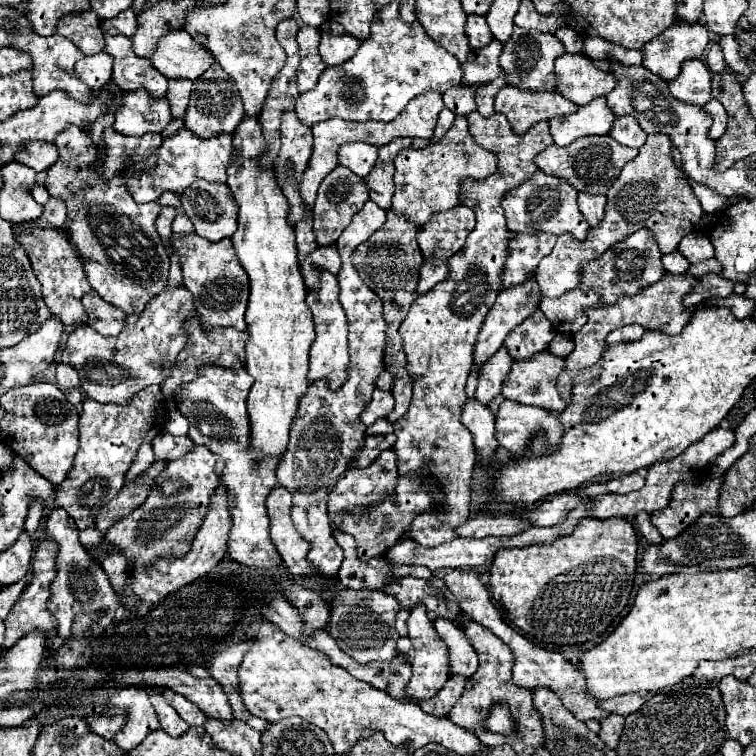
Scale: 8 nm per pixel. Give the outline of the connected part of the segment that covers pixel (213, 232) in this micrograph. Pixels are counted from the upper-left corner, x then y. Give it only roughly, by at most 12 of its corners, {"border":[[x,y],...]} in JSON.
{"border":[[195,181],[181,195],[195,233],[231,237],[237,205],[225,183]]}

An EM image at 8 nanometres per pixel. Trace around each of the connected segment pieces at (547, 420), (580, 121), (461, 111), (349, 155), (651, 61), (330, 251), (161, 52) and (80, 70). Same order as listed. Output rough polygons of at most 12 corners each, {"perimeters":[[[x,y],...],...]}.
{"perimeters":[[[503,401],[495,437],[513,455],[527,455],[545,433],[557,447],[563,425],[545,409]],[[605,97],[579,107],[571,117],[549,121],[555,145],[585,135],[607,135],[615,113]],[[465,85],[447,89],[443,103],[455,115],[477,109],[475,95]],[[345,143],[337,161],[363,179],[377,161],[377,147]],[[679,19],[643,45],[643,67],[677,77],[703,57],[709,31]],[[335,245],[311,253],[321,269],[337,275],[341,257]],[[185,31],[167,33],[149,55],[169,79],[199,79],[213,55]],[[97,53],[75,65],[75,75],[101,89],[111,81],[111,55]]]}

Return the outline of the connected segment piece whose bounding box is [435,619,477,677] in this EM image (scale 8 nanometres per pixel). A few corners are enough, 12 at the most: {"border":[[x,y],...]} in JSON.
{"border":[[435,621],[449,647],[449,673],[471,677],[475,649],[451,621]]}

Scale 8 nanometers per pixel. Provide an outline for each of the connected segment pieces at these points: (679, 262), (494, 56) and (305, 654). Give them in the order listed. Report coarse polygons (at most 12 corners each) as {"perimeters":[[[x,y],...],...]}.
{"perimeters":[[[679,251],[663,255],[667,273],[685,273],[689,261]],[[499,41],[473,49],[463,69],[465,85],[483,85],[501,75]],[[253,621],[239,665],[249,713],[297,715],[337,755],[385,733],[459,755],[473,733],[357,681],[321,651]]]}

